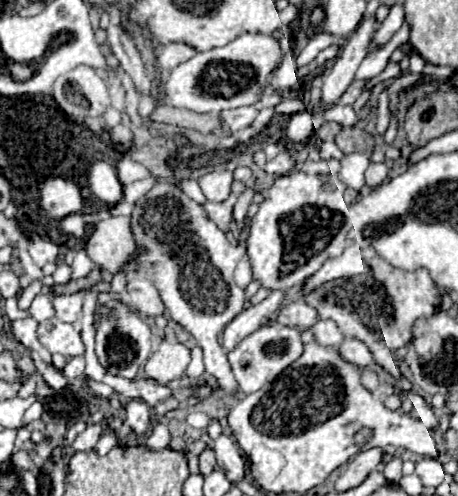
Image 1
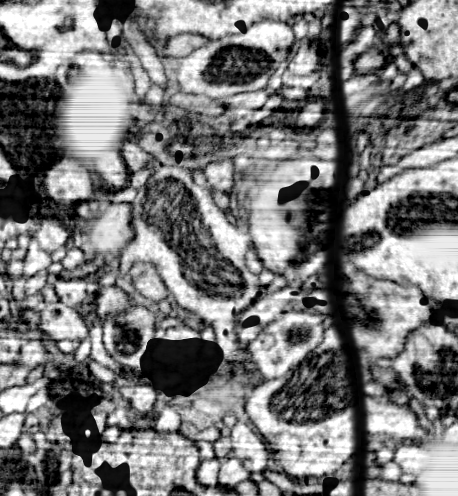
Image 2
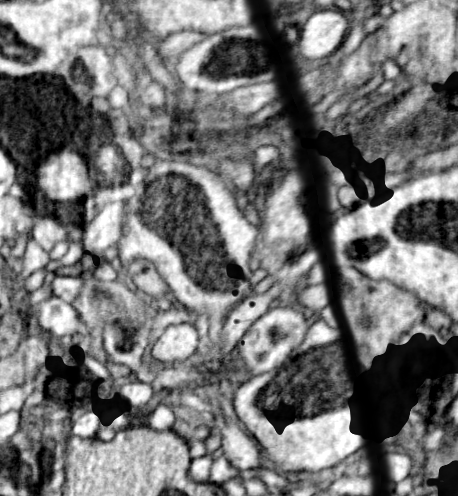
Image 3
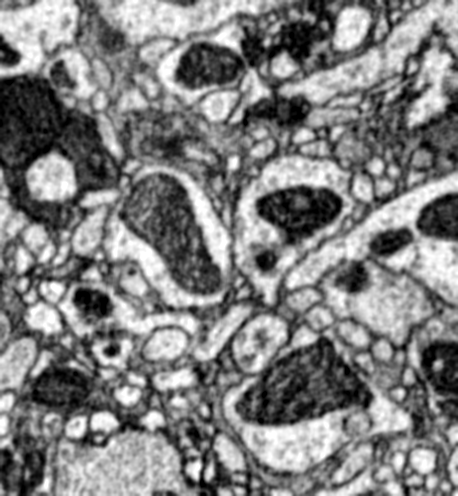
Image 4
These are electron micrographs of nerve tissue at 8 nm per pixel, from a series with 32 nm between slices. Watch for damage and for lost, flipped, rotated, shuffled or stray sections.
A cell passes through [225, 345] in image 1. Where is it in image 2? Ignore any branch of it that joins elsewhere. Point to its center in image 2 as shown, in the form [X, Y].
[270, 308]

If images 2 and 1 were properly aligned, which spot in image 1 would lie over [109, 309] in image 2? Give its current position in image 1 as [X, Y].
[103, 323]

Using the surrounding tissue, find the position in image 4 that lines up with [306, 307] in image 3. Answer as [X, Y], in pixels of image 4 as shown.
[289, 311]

